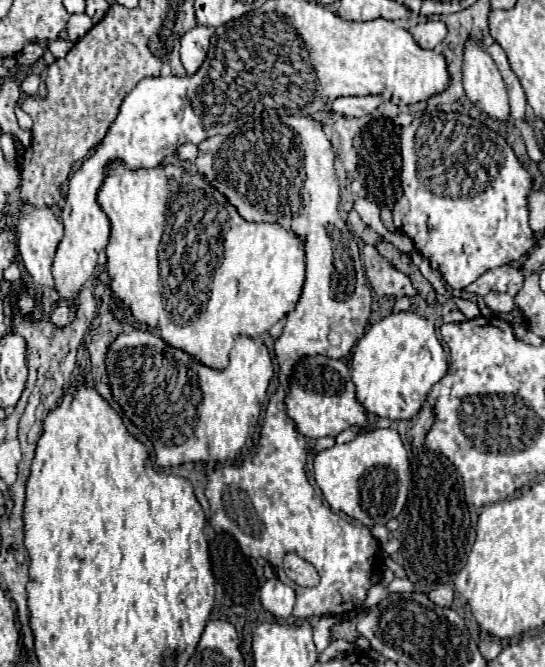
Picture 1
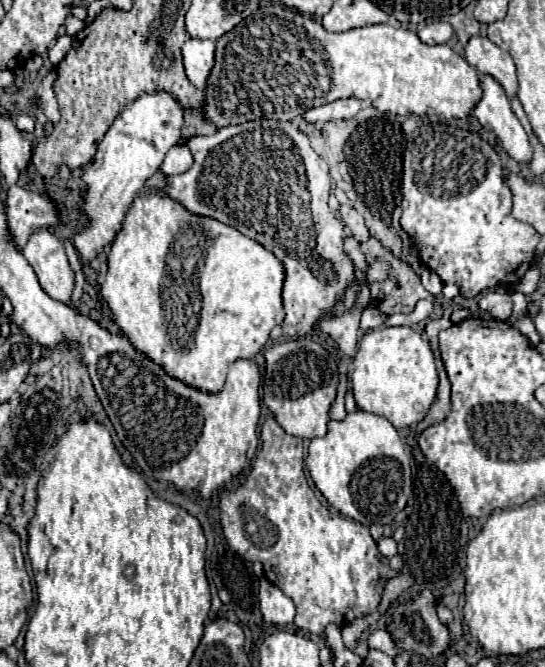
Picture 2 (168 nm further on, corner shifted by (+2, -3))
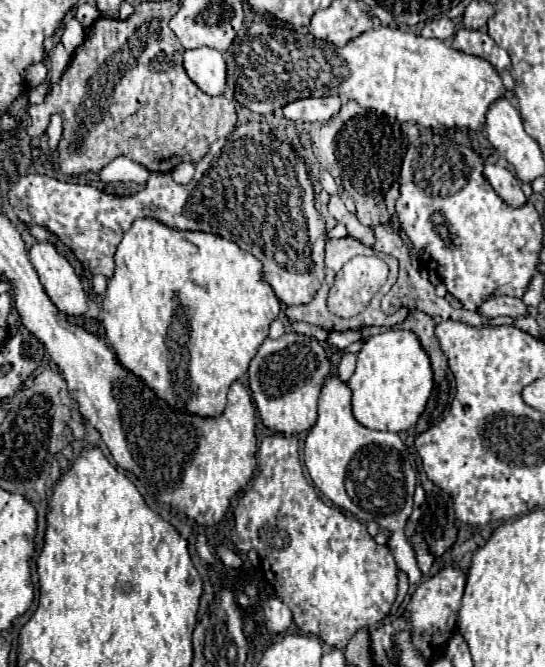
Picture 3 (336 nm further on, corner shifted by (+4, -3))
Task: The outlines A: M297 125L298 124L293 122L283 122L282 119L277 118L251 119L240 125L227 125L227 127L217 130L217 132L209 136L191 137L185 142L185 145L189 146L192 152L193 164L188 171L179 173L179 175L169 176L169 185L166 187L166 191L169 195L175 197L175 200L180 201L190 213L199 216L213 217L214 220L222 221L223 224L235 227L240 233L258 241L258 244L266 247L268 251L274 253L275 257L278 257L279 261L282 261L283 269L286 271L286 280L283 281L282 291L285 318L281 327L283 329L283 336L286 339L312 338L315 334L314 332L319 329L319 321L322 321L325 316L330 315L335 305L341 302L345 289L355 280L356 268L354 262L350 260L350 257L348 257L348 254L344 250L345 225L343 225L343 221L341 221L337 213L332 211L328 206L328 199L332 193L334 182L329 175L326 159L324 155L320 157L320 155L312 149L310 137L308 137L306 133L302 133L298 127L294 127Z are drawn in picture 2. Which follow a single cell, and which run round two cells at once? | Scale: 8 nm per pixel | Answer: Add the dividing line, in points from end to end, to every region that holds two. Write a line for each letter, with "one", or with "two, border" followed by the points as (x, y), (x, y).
A: one

